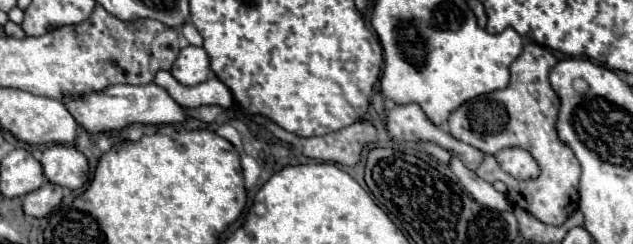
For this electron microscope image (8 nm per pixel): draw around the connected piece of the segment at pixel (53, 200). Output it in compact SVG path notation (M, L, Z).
M45 183L37 191L31 191L23 197L23 211L31 217L45 217L61 203L61 187L53 183Z

